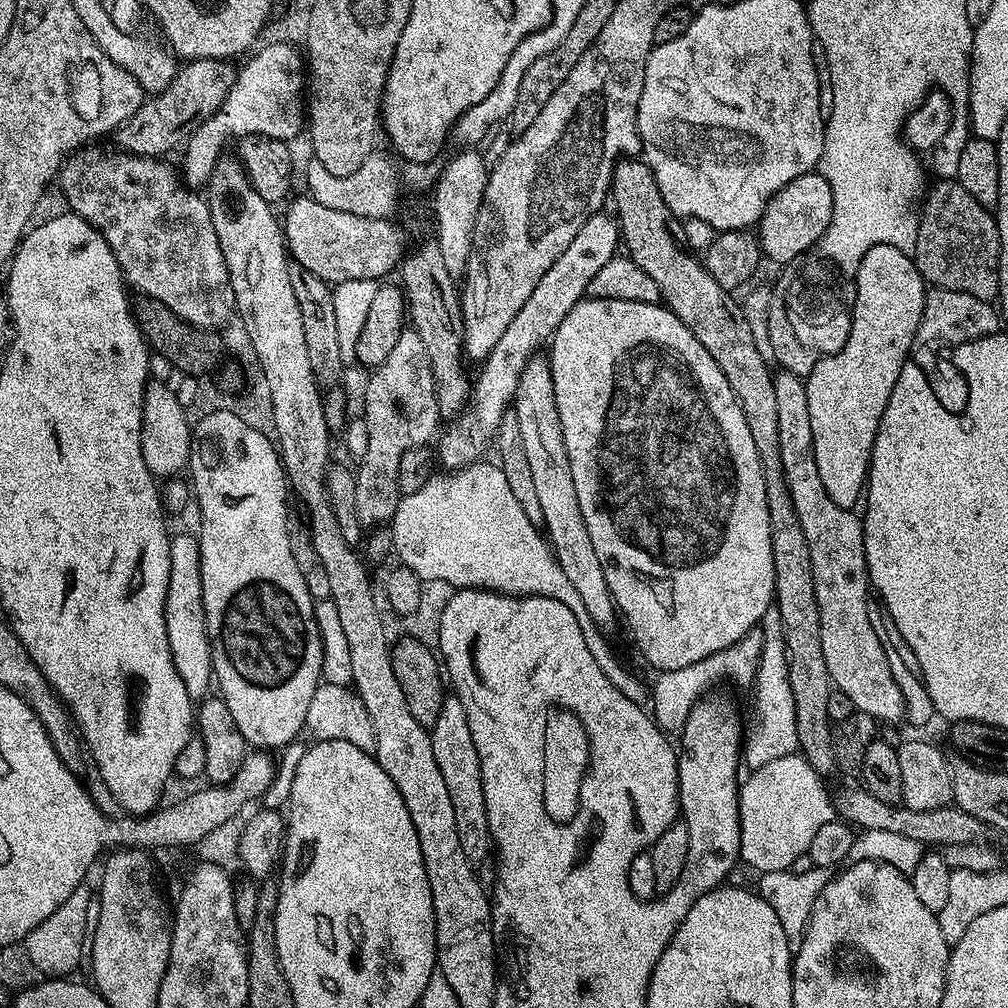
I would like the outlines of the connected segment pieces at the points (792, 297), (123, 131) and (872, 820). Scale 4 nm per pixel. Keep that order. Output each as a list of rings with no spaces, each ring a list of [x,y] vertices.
[[[805,254],[783,265],[780,277],[776,280],[776,289],[772,292],[772,301],[766,304],[766,319],[770,346],[776,355],[775,363],[785,372],[806,378],[818,366],[823,356],[833,356],[846,342],[852,325],[853,293],[844,285],[845,273],[831,260],[820,254]]]
[[[216,59],[187,61],[166,90],[149,95],[137,112],[116,129],[114,139],[120,143],[117,145],[133,156],[153,158],[167,157],[167,152],[179,149],[202,121],[223,107],[226,94],[236,81],[238,70],[233,66],[231,61]]]
[[[863,786],[844,788],[835,793],[834,808],[847,823],[860,830],[890,830],[890,834],[902,834],[906,838],[914,838],[925,846],[960,847],[963,844],[980,844],[990,835],[987,824],[983,824],[974,814],[966,814],[966,810],[955,806],[938,809],[912,809],[900,804],[887,804],[874,798]]]

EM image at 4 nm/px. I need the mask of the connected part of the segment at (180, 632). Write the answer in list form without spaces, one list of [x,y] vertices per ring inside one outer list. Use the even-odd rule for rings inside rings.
[[[195,535],[176,536],[170,539],[170,582],[164,603],[166,638],[170,642],[170,654],[178,670],[178,678],[186,686],[186,694],[200,692],[209,695],[214,684],[212,675],[212,647],[208,641],[208,627],[202,602],[202,558],[200,541]]]

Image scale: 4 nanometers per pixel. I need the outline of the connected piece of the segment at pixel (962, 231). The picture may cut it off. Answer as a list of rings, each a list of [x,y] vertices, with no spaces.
[[[937,179],[932,189],[923,197],[924,209],[918,212],[916,225],[916,269],[925,285],[932,288],[958,290],[974,298],[992,302],[1000,295],[1000,235],[995,215],[979,204],[978,200],[964,190],[957,179]]]

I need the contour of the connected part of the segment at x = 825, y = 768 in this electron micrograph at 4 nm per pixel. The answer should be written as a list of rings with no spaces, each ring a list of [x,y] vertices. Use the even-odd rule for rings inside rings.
[[[621,158],[612,169],[611,203],[616,203],[615,219],[618,221],[623,247],[626,255],[633,260],[654,282],[658,282],[661,301],[691,330],[694,338],[710,350],[710,358],[718,362],[718,370],[726,374],[726,382],[730,382],[730,390],[734,390],[736,400],[742,406],[742,414],[746,418],[746,426],[750,426],[750,438],[754,438],[754,446],[758,450],[758,458],[762,466],[762,474],[766,482],[766,506],[770,510],[770,546],[774,550],[774,586],[776,595],[774,602],[778,606],[778,614],[782,614],[782,630],[786,630],[786,654],[790,670],[790,690],[794,693],[794,718],[798,722],[799,751],[814,766],[814,770],[822,778],[828,778],[832,771],[837,771],[836,745],[834,743],[834,724],[826,714],[826,698],[834,690],[832,679],[826,670],[826,658],[822,658],[822,618],[818,614],[818,598],[814,594],[814,570],[810,562],[810,546],[806,542],[806,534],[802,530],[802,522],[798,522],[796,507],[792,501],[792,492],[788,488],[788,477],[784,475],[785,457],[780,455],[778,442],[778,402],[774,399],[774,372],[769,361],[758,354],[758,346],[754,346],[754,334],[749,317],[740,313],[738,305],[732,301],[733,293],[729,289],[718,286],[714,278],[704,269],[703,263],[696,260],[687,244],[684,243],[684,230],[681,221],[666,206],[662,198],[662,190],[658,190],[658,182],[640,158]]]

